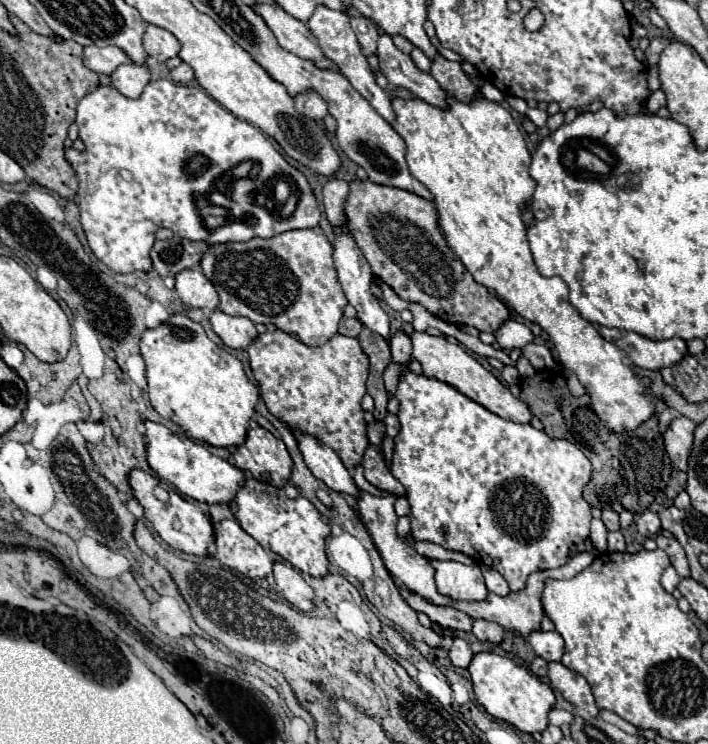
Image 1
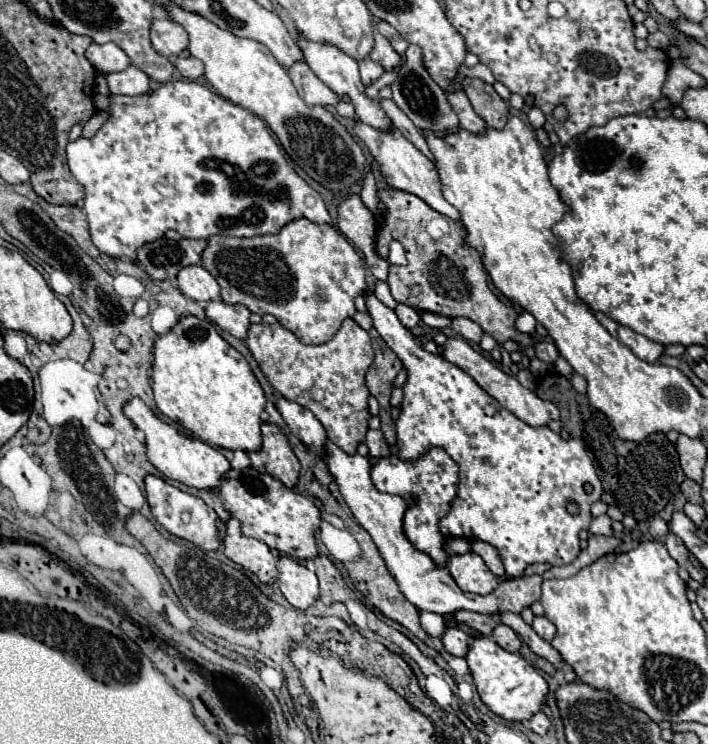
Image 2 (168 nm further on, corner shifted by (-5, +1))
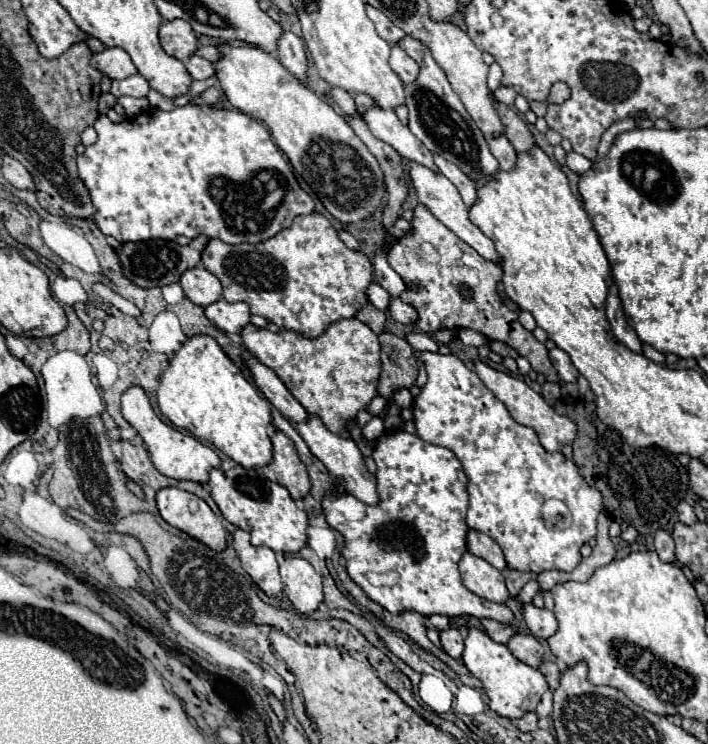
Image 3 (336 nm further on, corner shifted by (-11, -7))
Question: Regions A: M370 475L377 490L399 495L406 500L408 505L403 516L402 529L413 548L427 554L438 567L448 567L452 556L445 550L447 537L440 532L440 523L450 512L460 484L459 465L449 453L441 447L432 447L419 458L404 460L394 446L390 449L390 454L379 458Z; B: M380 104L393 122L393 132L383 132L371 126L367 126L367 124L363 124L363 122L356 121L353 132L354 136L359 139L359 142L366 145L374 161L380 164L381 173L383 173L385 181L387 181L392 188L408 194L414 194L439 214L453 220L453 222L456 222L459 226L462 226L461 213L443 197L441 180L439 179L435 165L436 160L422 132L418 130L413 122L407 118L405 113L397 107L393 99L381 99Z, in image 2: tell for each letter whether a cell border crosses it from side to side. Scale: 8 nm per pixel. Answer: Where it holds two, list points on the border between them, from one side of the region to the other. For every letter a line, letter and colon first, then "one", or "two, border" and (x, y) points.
A: one
B: two, border (394, 129), (402, 133), (434, 163)

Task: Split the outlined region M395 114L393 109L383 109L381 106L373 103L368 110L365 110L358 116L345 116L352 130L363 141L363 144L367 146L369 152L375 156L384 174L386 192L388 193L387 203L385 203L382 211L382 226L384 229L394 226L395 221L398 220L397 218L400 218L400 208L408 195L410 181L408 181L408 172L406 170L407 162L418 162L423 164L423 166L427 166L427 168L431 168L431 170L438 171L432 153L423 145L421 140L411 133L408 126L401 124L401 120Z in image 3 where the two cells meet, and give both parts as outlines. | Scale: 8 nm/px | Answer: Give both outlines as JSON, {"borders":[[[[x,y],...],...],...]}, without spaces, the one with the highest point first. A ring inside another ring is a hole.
{"borders":[[[[376,103],[360,113],[371,134],[392,146],[406,162],[418,162],[438,171],[432,153],[411,133],[408,126],[401,124],[401,120],[395,114],[393,109],[383,109]]],[[[361,115],[345,116],[345,119],[359,139],[363,141],[363,144],[367,146],[369,152],[375,156],[384,174],[388,198],[382,211],[382,226],[384,229],[389,229],[394,226],[395,221],[398,220],[397,218],[400,218],[400,208],[408,195],[410,181],[408,181],[406,170],[407,162],[392,146],[385,144],[371,134]]]]}

